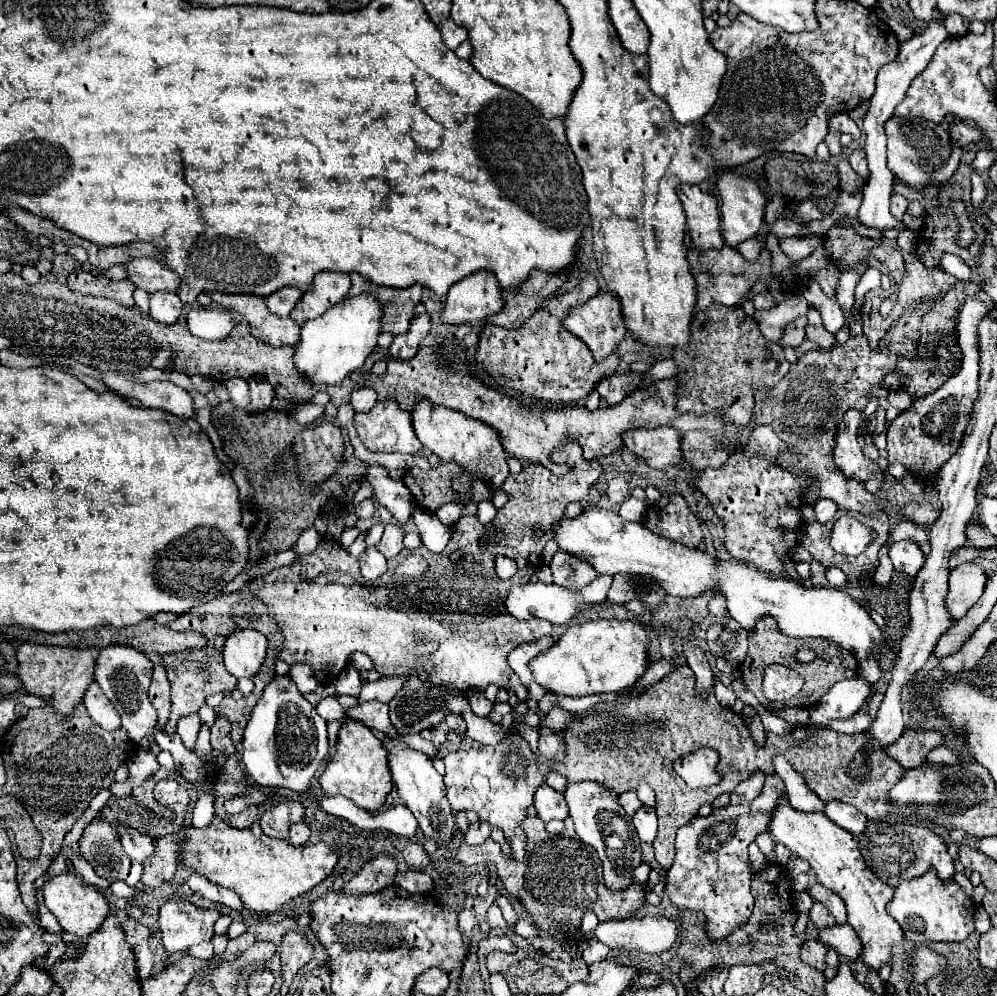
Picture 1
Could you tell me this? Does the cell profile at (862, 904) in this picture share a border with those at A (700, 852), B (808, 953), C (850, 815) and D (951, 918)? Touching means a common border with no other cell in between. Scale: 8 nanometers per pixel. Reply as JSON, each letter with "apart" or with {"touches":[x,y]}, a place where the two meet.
{"A":{"touches":[773,812]},"B":"apart","C":{"touches":[838,825]},"D":{"touches":[892,917]}}

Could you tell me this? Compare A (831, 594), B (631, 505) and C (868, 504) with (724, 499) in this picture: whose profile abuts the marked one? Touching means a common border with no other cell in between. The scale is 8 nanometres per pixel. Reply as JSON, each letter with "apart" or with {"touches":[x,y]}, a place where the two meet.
{"A":{"touches":[758,568]},"B":"apart","C":{"touches":[781,452]}}

